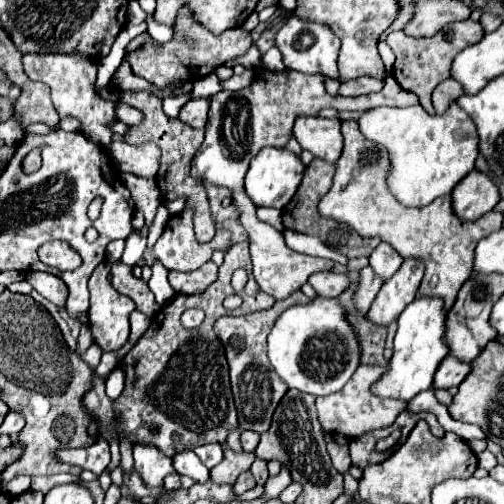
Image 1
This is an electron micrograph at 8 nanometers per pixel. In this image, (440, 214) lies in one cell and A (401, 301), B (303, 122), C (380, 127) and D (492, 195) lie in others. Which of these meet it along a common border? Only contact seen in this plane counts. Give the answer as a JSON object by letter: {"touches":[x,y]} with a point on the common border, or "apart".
{"A":{"touches":[424,269]},"B":{"touches":[342,144]},"C":{"touches":[389,171]},"D":{"touches":[463,219]}}

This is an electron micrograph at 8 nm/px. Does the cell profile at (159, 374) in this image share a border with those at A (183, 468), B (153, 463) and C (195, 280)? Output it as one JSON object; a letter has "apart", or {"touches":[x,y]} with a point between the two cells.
{"A":{"touches":[181,451]},"B":{"touches":[155,446]},"C":{"touches":[204,290]}}

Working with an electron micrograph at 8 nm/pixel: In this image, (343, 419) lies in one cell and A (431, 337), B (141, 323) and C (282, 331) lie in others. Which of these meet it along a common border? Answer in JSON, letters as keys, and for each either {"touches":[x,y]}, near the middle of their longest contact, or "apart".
{"A":{"touches":[381,394]},"B":"apart","C":{"touches":[342,386]}}

